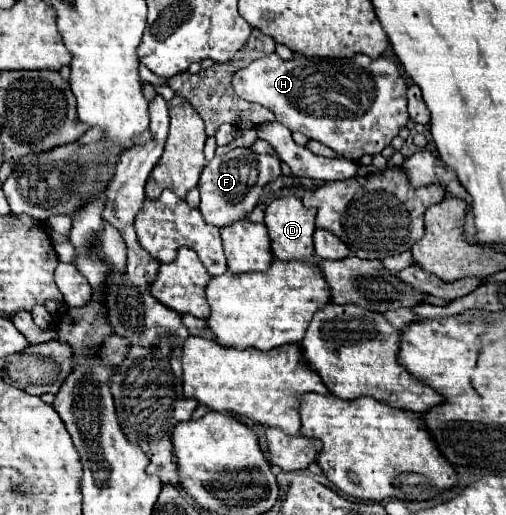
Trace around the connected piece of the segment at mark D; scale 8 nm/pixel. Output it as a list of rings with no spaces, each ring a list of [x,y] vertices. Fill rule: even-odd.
[[[297,197],[275,199],[265,209],[265,225],[271,237],[271,253],[281,261],[291,259],[313,259],[313,233],[315,233],[315,209],[307,209]]]

